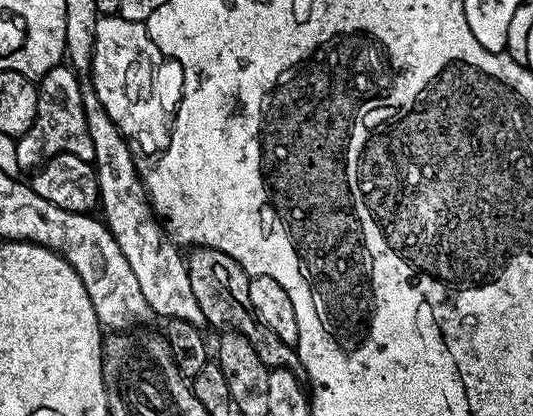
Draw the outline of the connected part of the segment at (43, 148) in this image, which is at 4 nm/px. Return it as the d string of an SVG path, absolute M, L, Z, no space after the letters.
M71 65L55 66L38 82L38 112L34 124L25 132L23 138L16 142L16 165L39 168L48 159L59 154L73 154L82 160L94 163L94 140L90 140L90 128L86 124L84 111L85 87L80 86L77 71Z

